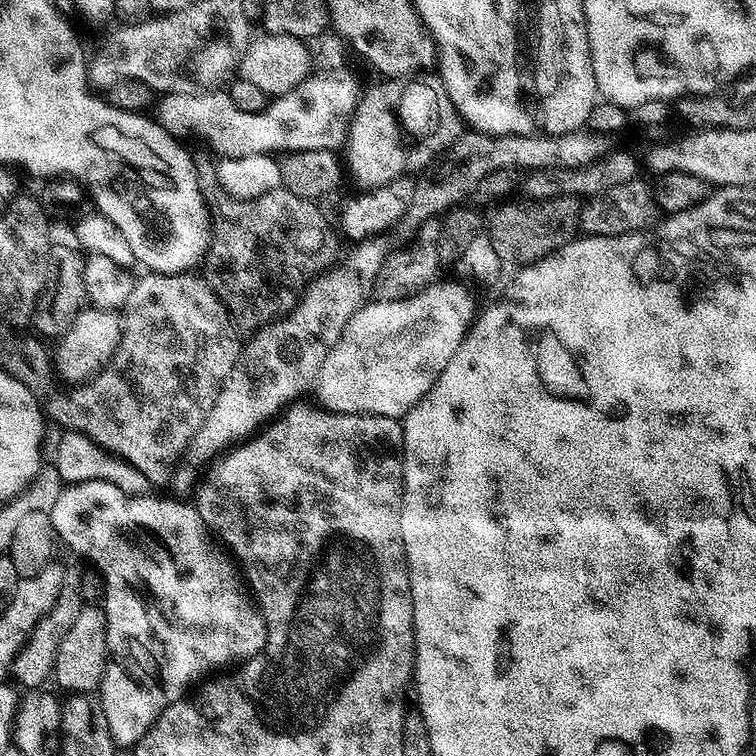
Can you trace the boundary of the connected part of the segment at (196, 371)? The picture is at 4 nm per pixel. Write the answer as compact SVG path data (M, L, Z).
M149 272L143 273L144 277L137 279L130 290L130 298L125 302L120 316L120 341L116 352L108 359L107 364L96 373L90 380L73 387L69 396L60 396L56 400L56 409L52 416L60 424L65 424L65 429L80 432L88 436L105 453L119 458L128 465L129 469L141 472L152 484L164 484L173 479L176 463L187 453L189 444L192 443L194 434L199 430L200 424L207 416L209 408L216 402L216 396L220 388L226 382L230 370L236 364L236 358L240 354L241 341L236 341L236 332L232 329L233 317L224 304L216 297L216 291L204 281L203 277L192 272Z

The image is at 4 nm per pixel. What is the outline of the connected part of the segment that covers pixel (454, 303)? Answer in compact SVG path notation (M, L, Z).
M456 280L440 283L433 282L406 298L373 299L363 304L354 318L346 322L338 342L326 354L314 385L314 392L324 399L323 407L327 411L403 418L426 395L430 386L434 386L450 358L454 358L476 312L476 300L466 285Z

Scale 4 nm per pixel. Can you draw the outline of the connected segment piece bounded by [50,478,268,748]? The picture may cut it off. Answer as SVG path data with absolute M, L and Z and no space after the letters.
M97 478L81 484L69 484L61 487L61 492L57 494L52 508L50 507L50 515L54 530L59 536L59 543L65 549L66 547L73 548L78 555L85 556L86 559L93 560L94 563L104 567L104 574L102 573L102 608L107 618L108 663L98 689L98 698L103 706L103 713L106 714L106 722L109 723L111 737L114 738L117 747L132 748L141 737L147 735L153 722L161 716L165 709L170 707L174 701L183 699L194 686L192 684L202 677L205 679L210 674L208 672L219 671L218 668L222 666L234 661L237 663L250 660L259 654L264 649L264 643L268 637L268 627L265 626L264 616L255 599L249 594L235 561L215 540L209 529L205 528L202 518L191 503L178 504L174 500L155 500L152 496L127 496L116 484L119 483L108 478Z

